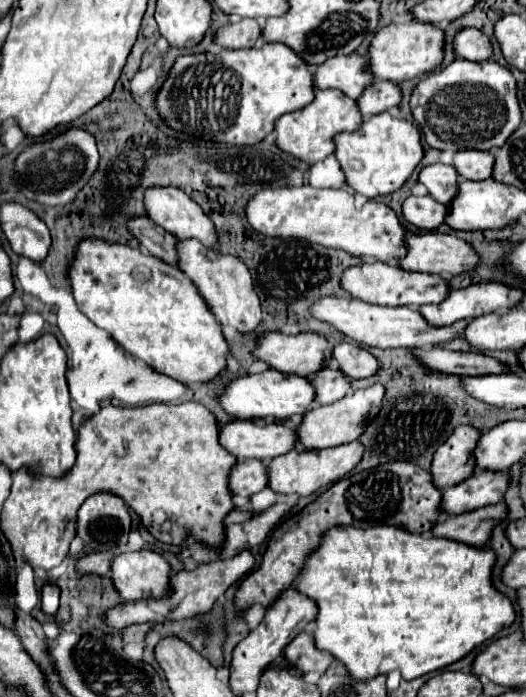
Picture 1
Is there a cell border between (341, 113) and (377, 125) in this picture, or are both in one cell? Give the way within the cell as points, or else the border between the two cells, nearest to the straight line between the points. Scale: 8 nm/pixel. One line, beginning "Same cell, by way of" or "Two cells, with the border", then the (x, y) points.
Two cells, with the border (333, 155), (335, 152), (333, 137), (340, 132), (359, 130), (363, 121)

